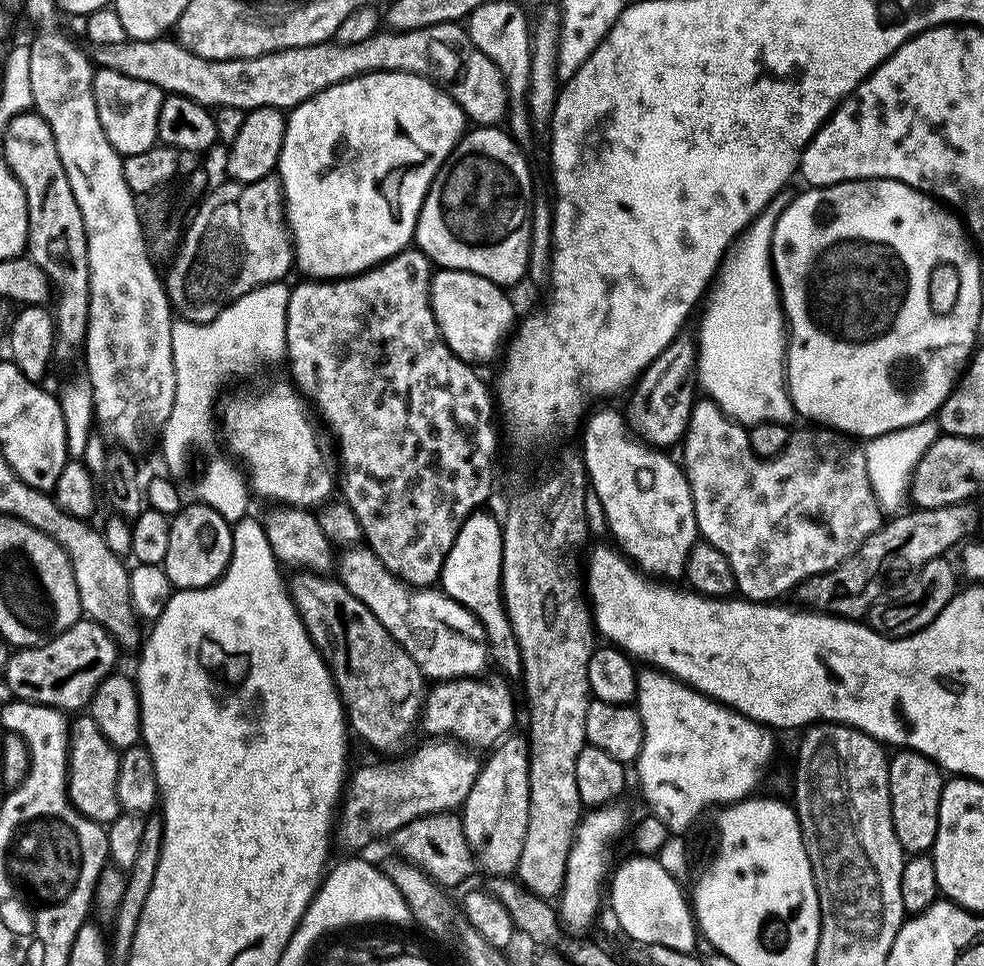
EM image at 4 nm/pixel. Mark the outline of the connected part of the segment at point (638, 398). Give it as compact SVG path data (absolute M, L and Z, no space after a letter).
M687 334L673 338L670 346L658 354L650 362L650 366L640 373L635 381L636 388L626 409L627 427L644 444L657 450L672 450L684 439L684 432L688 429L692 407L698 399L698 381L696 378L696 353L698 344Z

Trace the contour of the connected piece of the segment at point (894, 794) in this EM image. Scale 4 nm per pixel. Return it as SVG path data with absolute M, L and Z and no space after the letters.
M896 750L891 753L888 762L888 785L892 825L905 853L931 853L938 832L939 802L945 781L946 776L941 768L922 753L911 750Z

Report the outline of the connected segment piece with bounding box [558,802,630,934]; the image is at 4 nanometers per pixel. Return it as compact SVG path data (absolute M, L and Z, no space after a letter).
M620 802L610 804L601 804L599 808L593 808L585 811L580 817L580 824L576 827L576 837L570 846L570 858L566 862L566 878L564 879L564 888L560 891L558 897L558 915L561 925L568 928L572 934L584 934L588 927L596 920L596 915L600 912L600 895L602 897L606 892L606 881L610 876L610 866L608 863L612 860L612 847L616 844L616 839L629 831L628 812L620 805Z

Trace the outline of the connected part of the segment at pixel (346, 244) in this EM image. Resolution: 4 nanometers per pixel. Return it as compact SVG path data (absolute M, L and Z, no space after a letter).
M367 72L364 76L355 76L352 80L343 80L341 84L330 86L291 109L284 125L278 175L280 185L284 188L284 218L288 221L292 238L295 267L301 268L303 275L313 280L341 280L344 276L357 276L360 272L375 268L383 260L403 252L413 243L422 202L438 170L448 161L448 155L455 150L456 143L465 131L466 117L458 102L454 102L454 98L441 85L427 76L415 76L409 72Z

